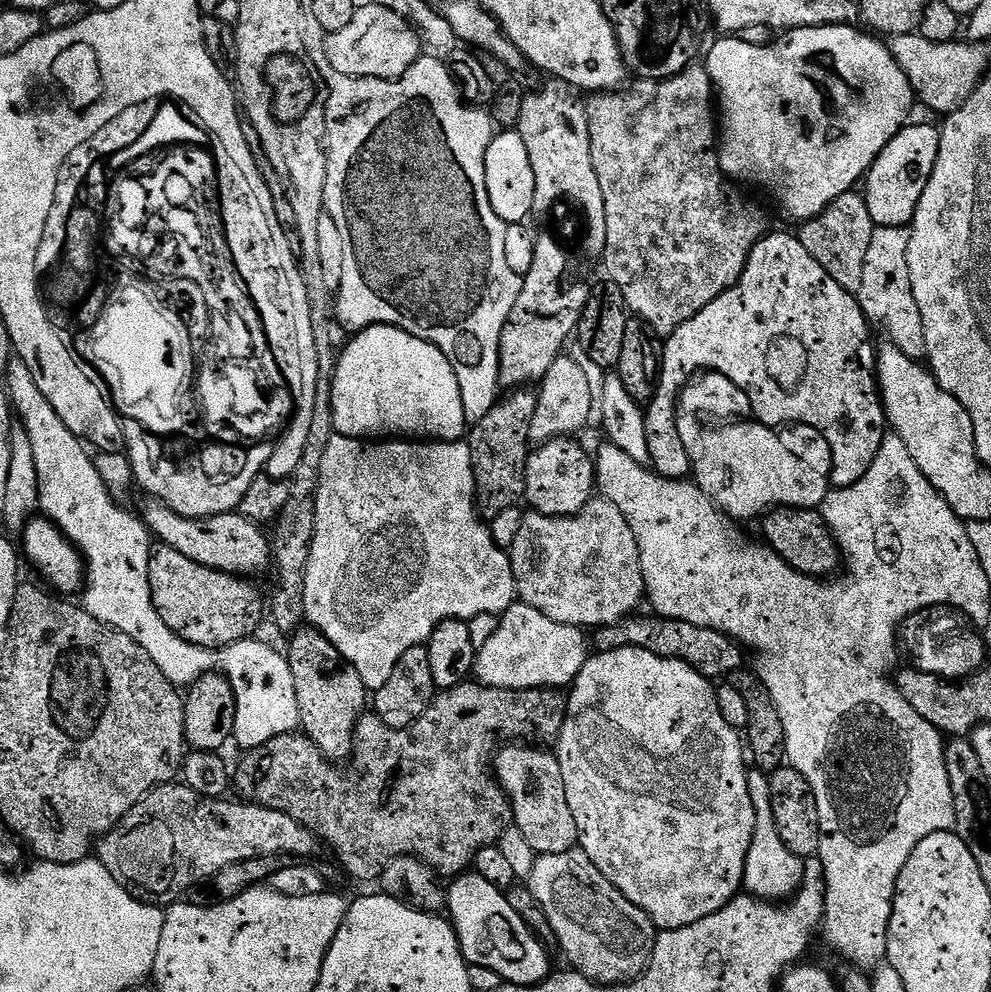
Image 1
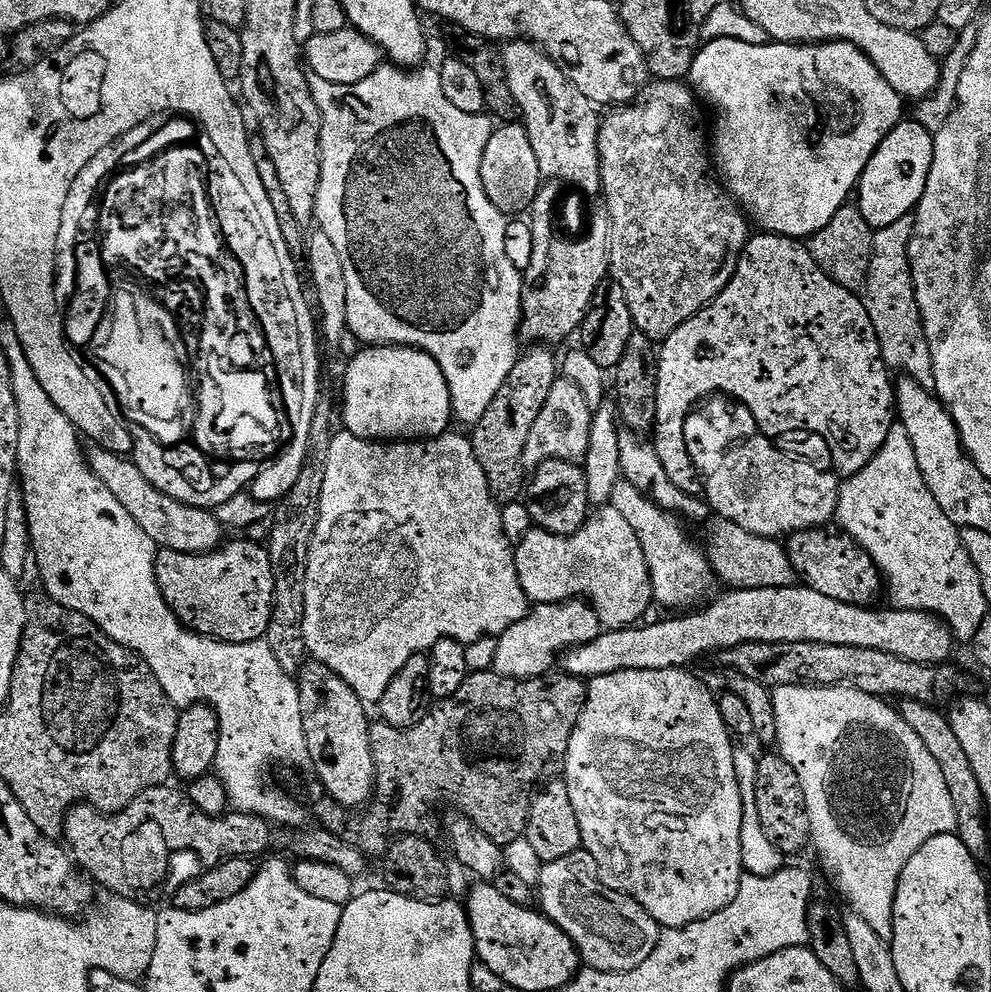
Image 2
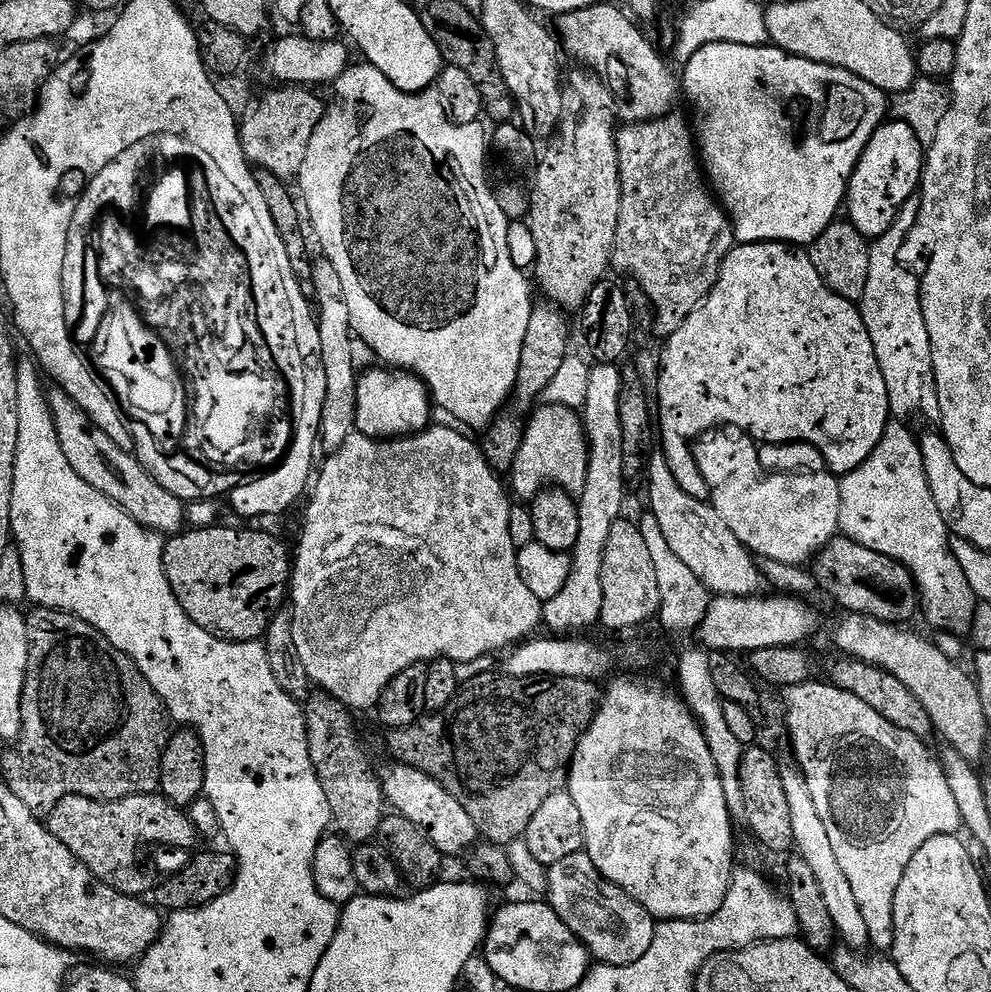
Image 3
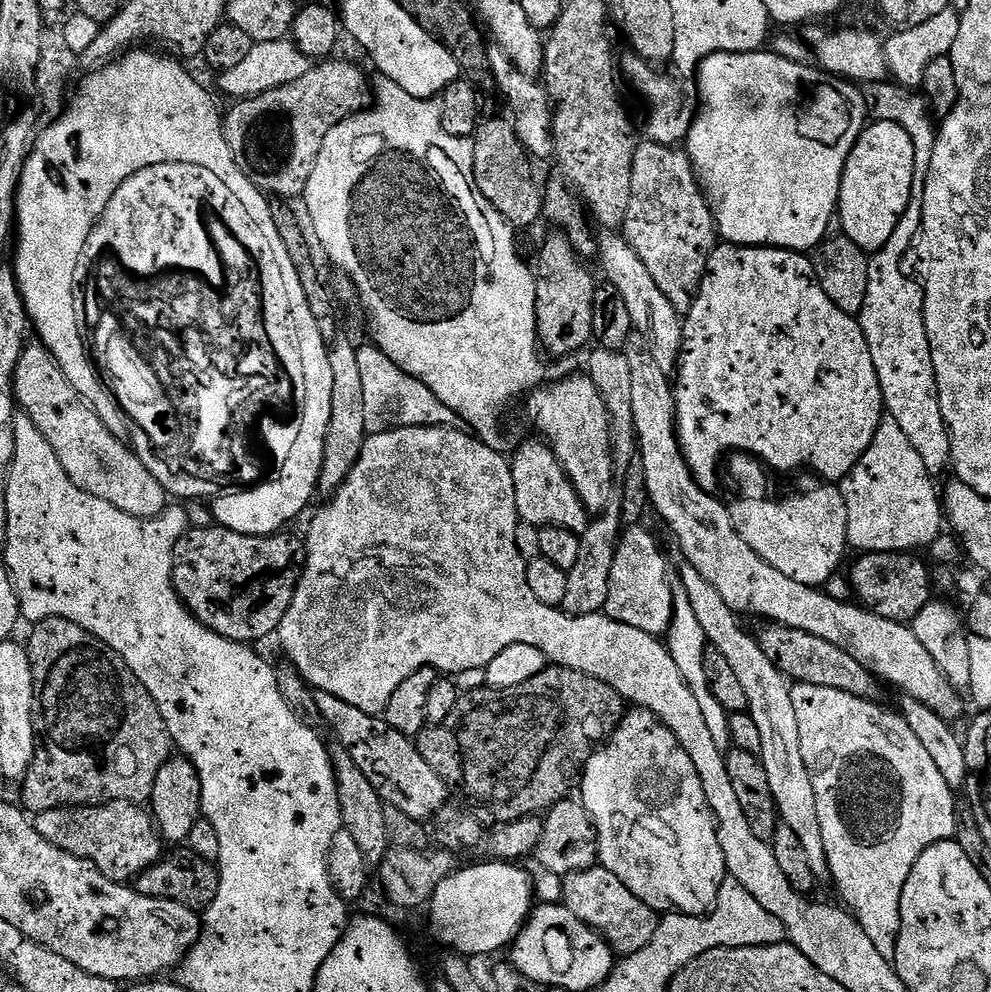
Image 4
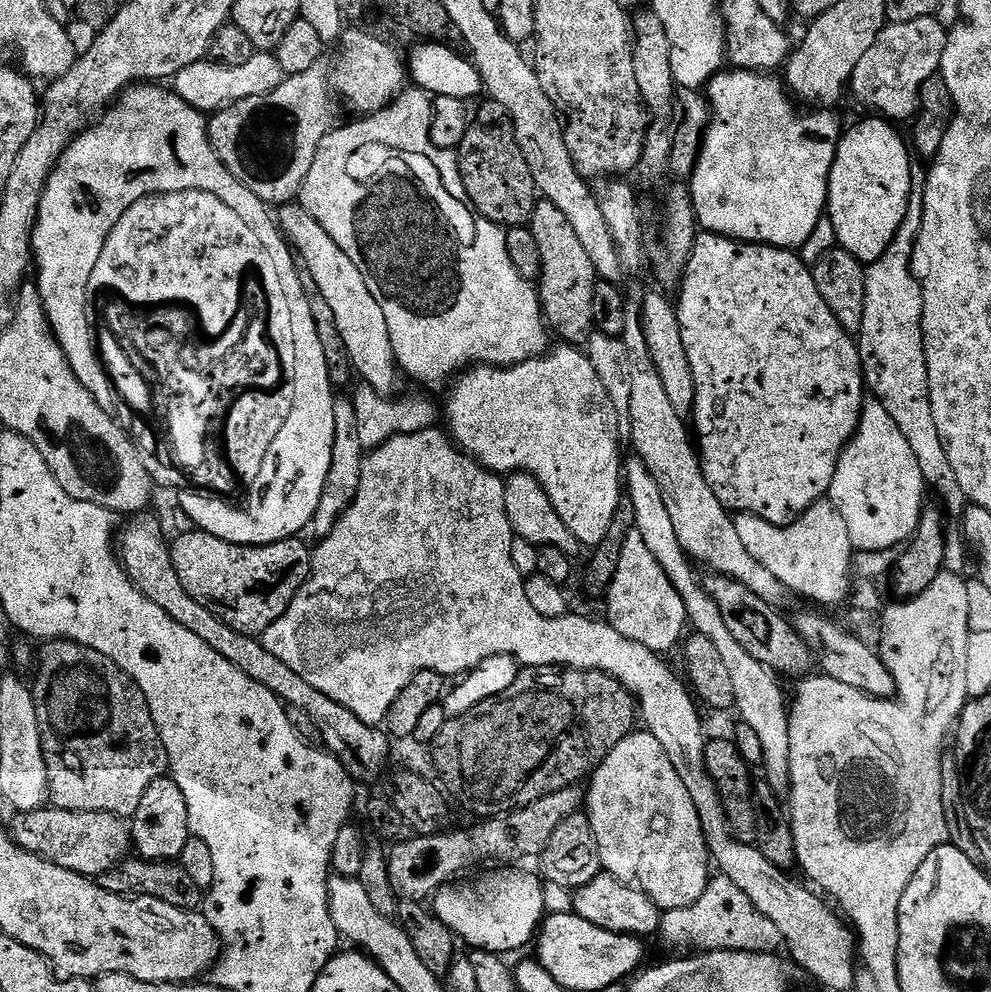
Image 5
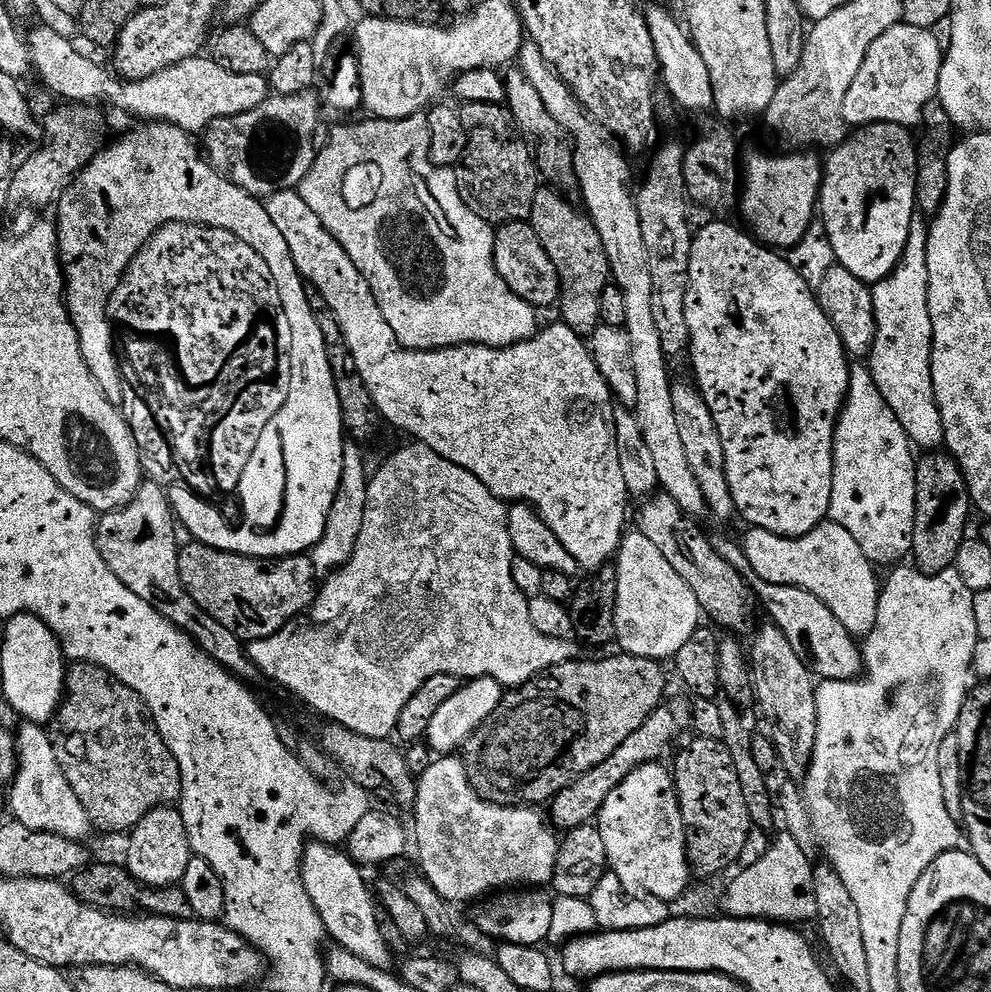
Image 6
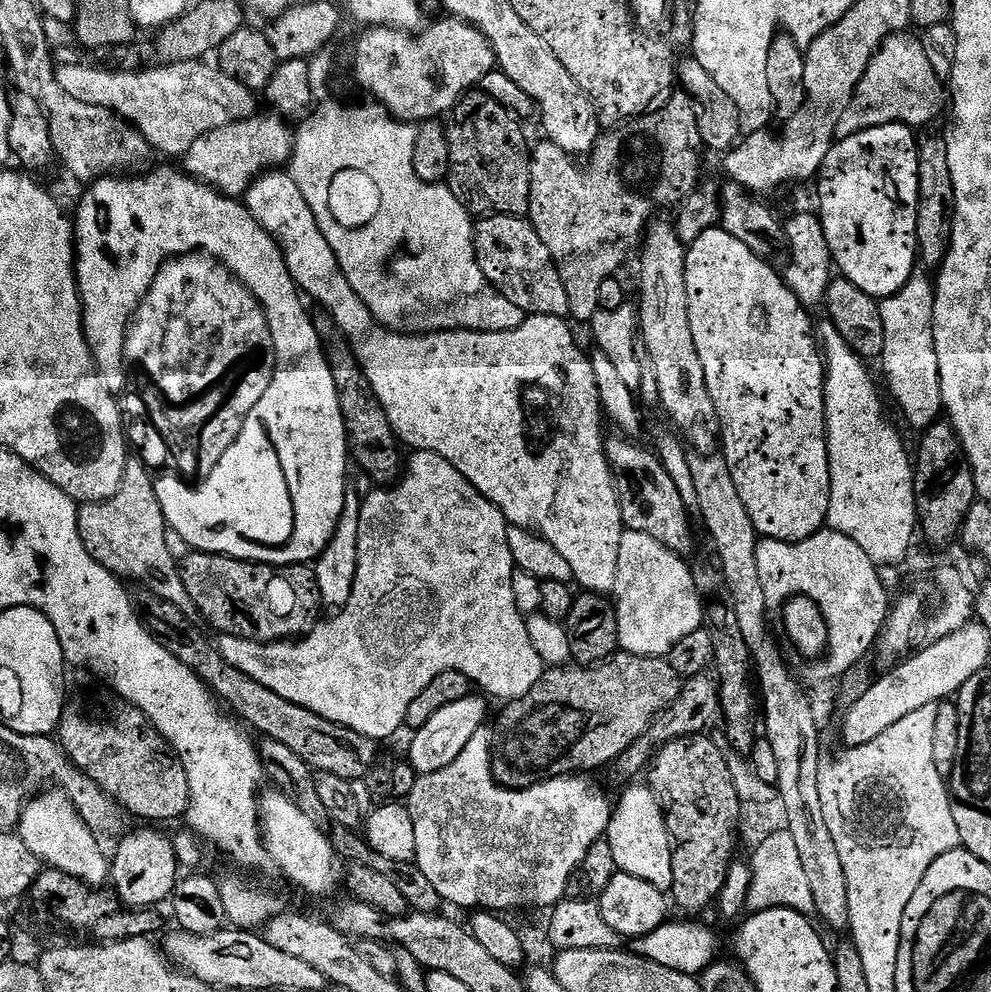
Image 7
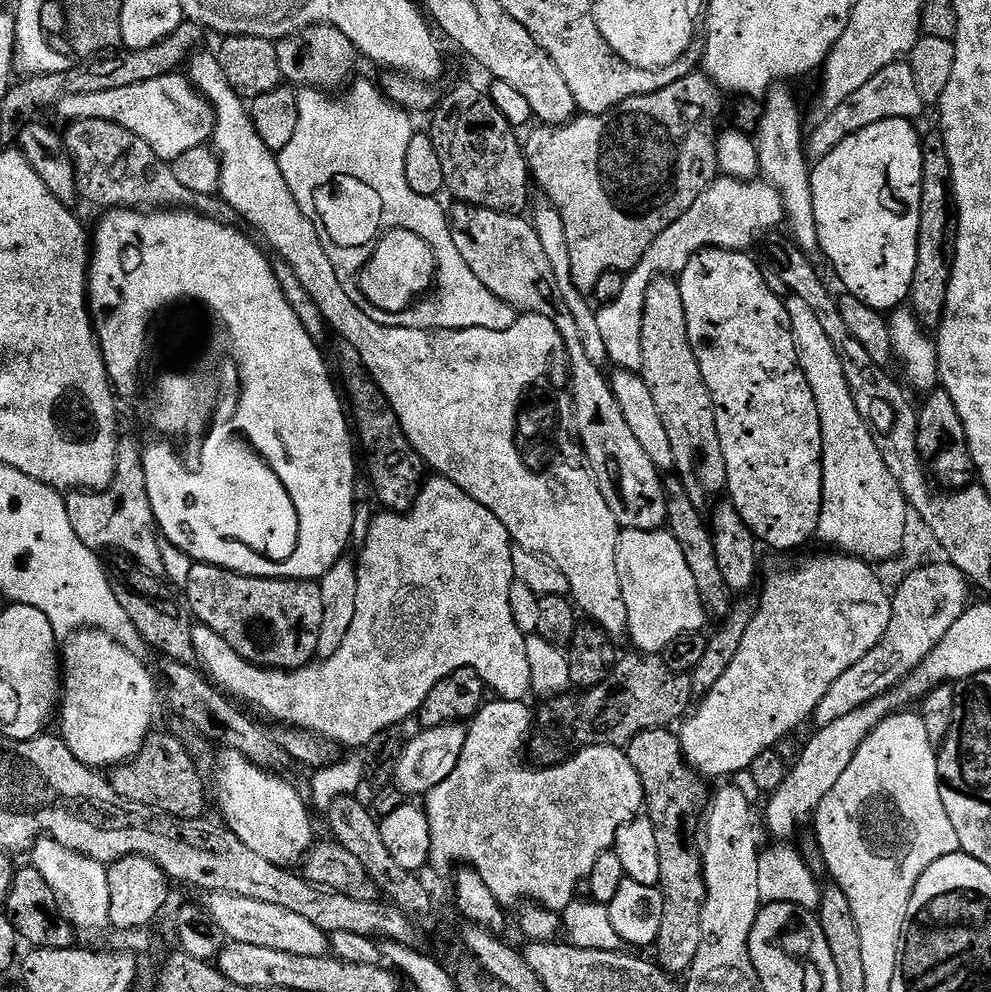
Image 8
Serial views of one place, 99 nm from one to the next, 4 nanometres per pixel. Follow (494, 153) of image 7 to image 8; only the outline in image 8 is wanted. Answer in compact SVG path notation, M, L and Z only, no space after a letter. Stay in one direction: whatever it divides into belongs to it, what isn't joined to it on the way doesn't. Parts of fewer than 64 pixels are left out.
M460 84L453 92L445 96L443 93L436 114L430 135L442 158L445 189L452 191L457 201L474 208L527 213L530 208L528 159L524 157L521 137L520 140L516 137L517 129L504 117L491 95L472 84Z

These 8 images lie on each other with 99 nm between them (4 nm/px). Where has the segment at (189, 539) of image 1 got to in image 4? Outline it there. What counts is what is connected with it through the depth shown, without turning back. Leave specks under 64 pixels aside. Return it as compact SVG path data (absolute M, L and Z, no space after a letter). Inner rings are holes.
M39 342L29 343L20 355L14 381L16 403L22 412L33 420L34 426L45 436L46 441L58 456L66 474L74 485L86 494L104 499L111 506L134 518L153 520L162 515L170 504L170 497L158 479L121 437L110 434L74 386L62 374L56 359ZM125 444L125 445L124 445Z

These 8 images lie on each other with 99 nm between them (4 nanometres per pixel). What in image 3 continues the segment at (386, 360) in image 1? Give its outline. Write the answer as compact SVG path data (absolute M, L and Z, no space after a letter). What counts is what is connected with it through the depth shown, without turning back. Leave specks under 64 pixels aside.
M376 366L371 370L365 371L363 375L356 381L356 389L358 390L358 407L356 410L356 431L361 432L363 436L369 436L371 440L394 440L406 436L415 436L416 433L424 431L429 427L430 421L433 419L434 401L428 391L428 387L424 385L423 380L419 376L413 376L407 370L389 370L384 366Z

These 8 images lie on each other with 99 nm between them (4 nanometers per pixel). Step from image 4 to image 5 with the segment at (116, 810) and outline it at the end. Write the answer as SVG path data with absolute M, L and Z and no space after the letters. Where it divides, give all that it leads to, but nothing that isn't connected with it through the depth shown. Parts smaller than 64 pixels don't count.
M46 806L37 812L19 813L15 818L10 835L19 848L89 878L99 878L118 867L130 852L129 821L110 812L67 812Z

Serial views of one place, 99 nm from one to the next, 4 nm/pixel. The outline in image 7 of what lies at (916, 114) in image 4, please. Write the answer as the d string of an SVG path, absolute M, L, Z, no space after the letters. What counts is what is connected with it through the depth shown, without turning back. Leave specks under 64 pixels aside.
M917 270L912 277L898 290L898 294L883 297L879 301L882 314L882 330L886 334L884 343L884 380L888 383L888 392L896 399L898 407L904 411L904 420L912 428L923 430L937 423L941 419L944 399L942 398L942 386L938 374L938 350L934 350L934 298L936 289L934 280L927 271Z

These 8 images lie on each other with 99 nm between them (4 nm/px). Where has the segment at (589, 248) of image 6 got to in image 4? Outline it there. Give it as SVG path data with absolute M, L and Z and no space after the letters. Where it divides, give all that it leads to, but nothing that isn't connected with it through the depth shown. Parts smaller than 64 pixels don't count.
M555 235L541 246L540 257L534 263L536 335L541 349L546 350L549 357L572 358L583 344L593 343L594 298L598 280L592 277L591 270L584 265L587 263L572 247L567 236Z

